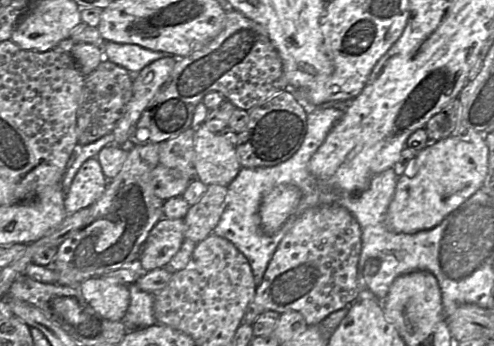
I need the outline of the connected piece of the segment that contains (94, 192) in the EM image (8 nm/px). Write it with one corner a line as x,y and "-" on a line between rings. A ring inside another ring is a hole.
97,157
86,160
65,194
64,208
67,215
90,207
102,196
108,184

